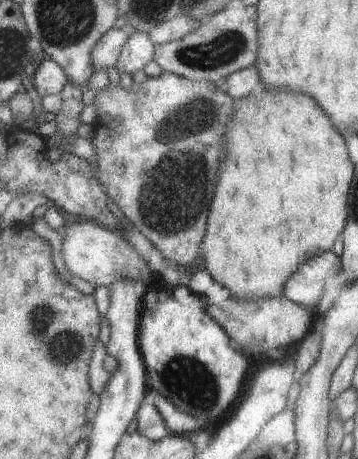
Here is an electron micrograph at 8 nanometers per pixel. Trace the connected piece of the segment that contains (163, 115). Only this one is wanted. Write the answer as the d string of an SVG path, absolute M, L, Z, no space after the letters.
M161 72L157 77L145 76L145 79L140 84L132 82L127 89L122 88L119 84L111 86L108 83L103 88L95 91L91 104L100 113L93 124L94 136L88 141L93 146L95 156L97 156L97 162L93 166L95 178L97 181L100 180L101 186L105 187L103 189L105 190L105 196L107 195L121 210L121 214L126 220L131 222L131 225L137 228L150 244L159 250L164 259L170 261L172 266L179 268L184 273L190 272L193 268L193 260L201 254L200 244L204 235L207 208L209 208L215 180L217 180L215 168L219 166L217 158L219 158L221 134L223 134L223 128L225 128L225 124L229 120L229 114L231 114L231 108L233 108L233 99L227 93L223 93L221 88L217 88L215 84L209 84L205 80L191 82L191 80L183 78L183 76L177 76L177 74L171 74L171 72Z

